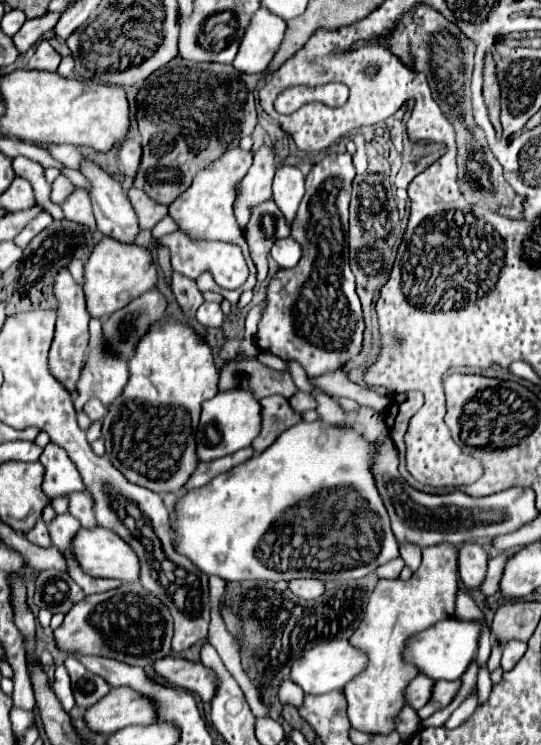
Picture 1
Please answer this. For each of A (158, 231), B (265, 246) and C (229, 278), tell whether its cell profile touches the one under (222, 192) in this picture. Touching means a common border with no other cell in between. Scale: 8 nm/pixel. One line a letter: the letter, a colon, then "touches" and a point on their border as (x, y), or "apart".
A: touches (174, 220)
B: touches (250, 256)
C: touches (223, 241)

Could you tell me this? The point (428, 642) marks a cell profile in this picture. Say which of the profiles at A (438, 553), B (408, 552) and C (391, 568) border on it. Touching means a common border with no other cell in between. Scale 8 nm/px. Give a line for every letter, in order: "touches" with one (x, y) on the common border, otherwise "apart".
A: touches (413, 634)
B: apart
C: apart

